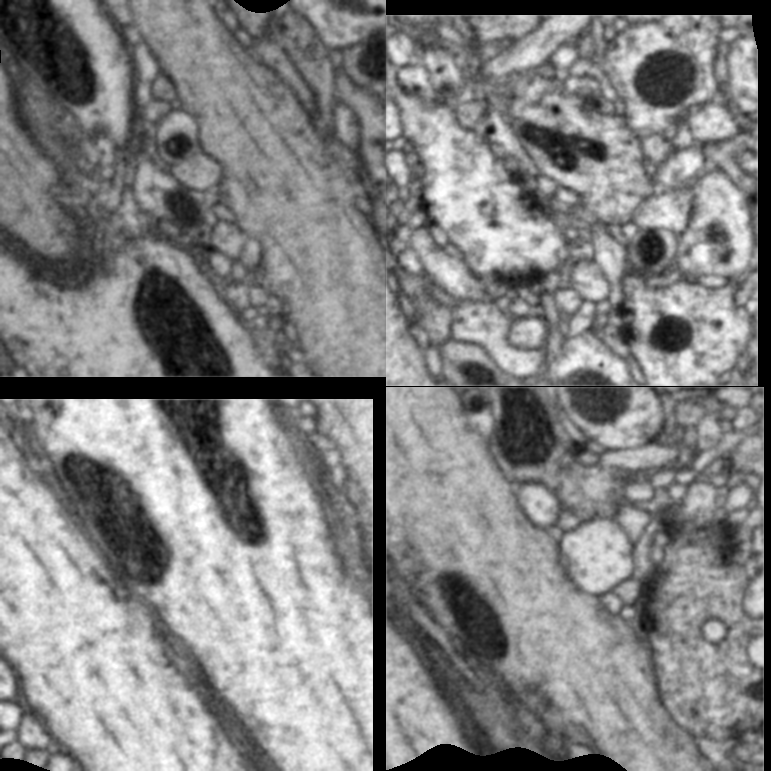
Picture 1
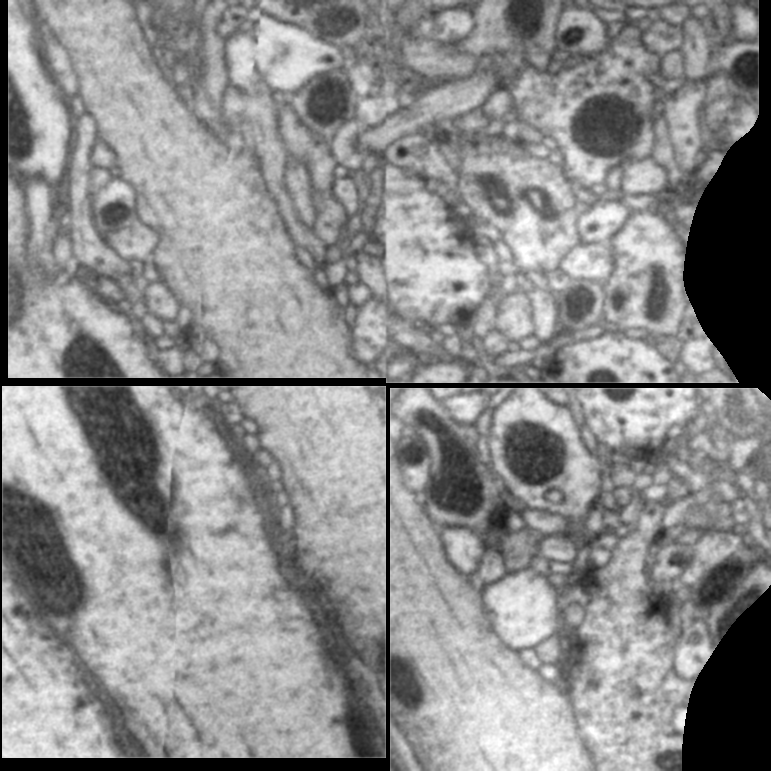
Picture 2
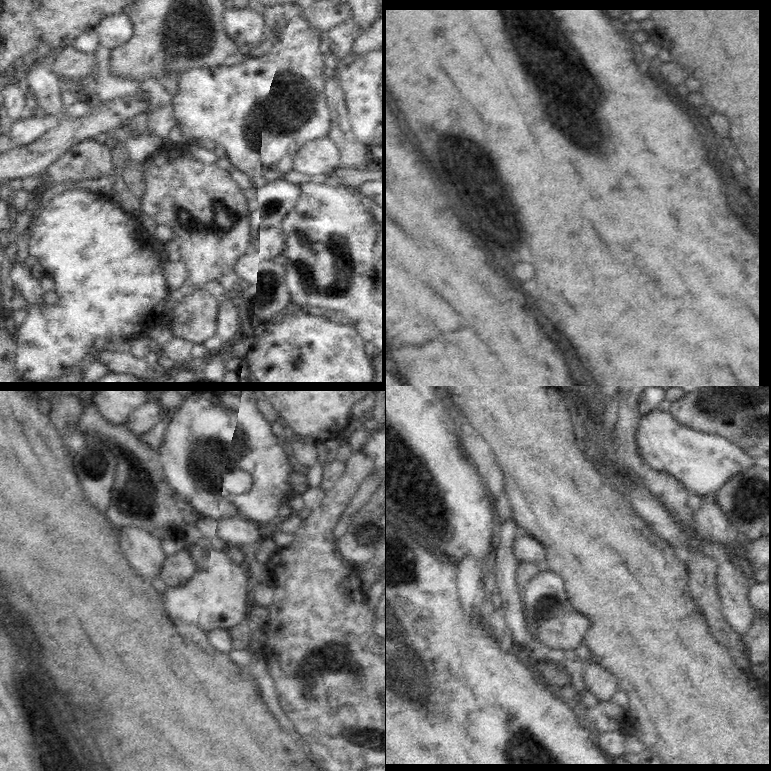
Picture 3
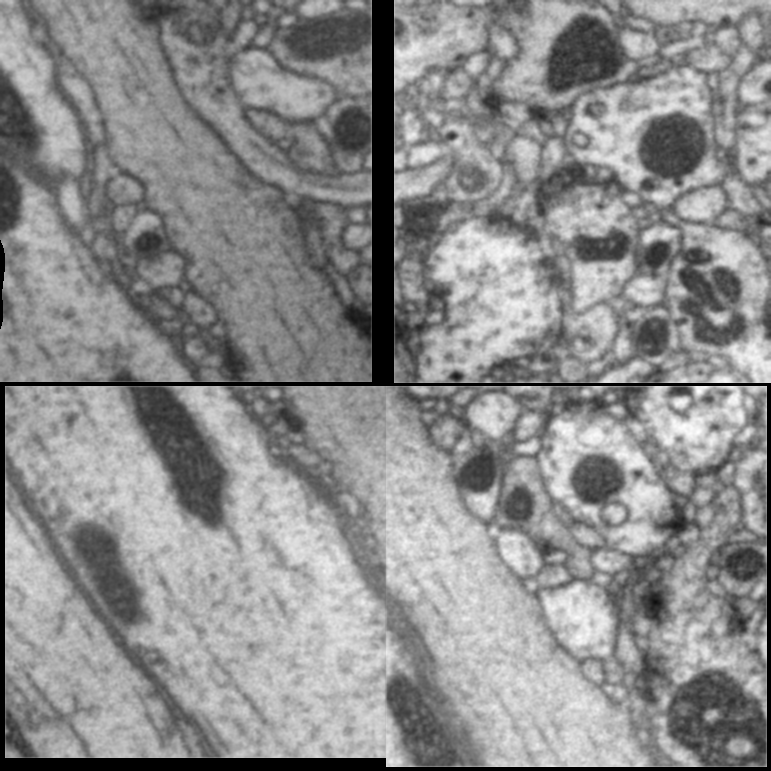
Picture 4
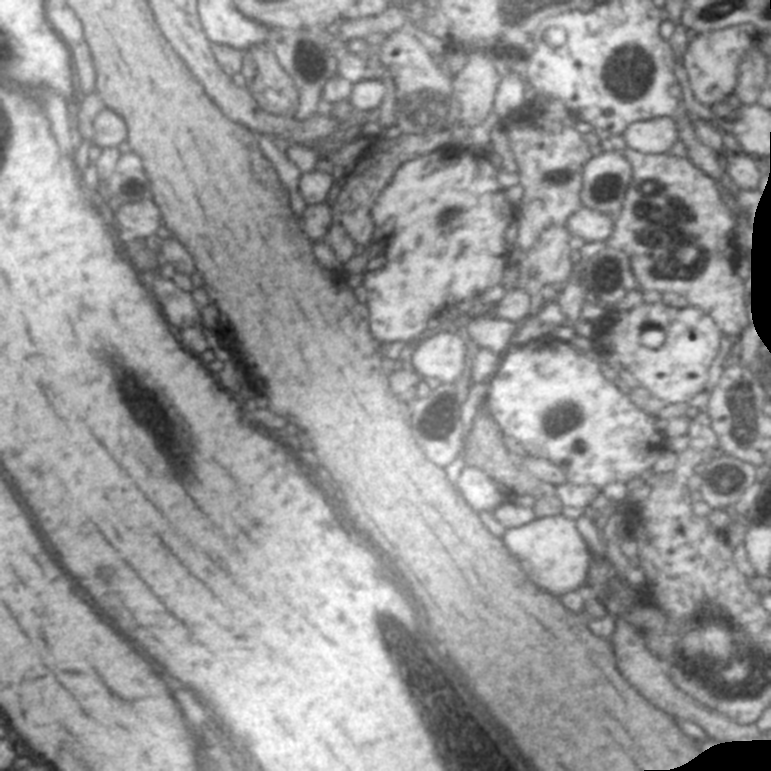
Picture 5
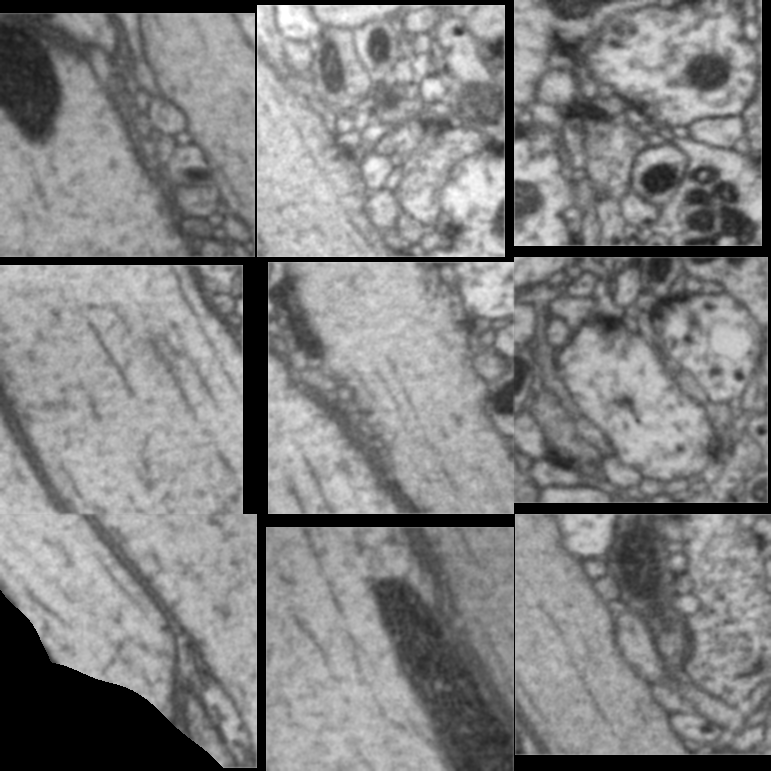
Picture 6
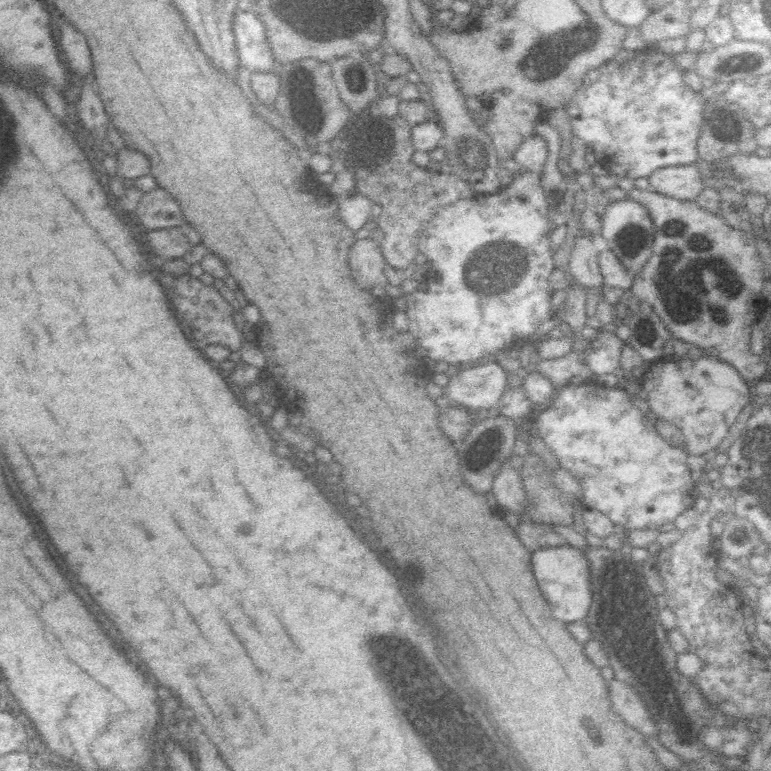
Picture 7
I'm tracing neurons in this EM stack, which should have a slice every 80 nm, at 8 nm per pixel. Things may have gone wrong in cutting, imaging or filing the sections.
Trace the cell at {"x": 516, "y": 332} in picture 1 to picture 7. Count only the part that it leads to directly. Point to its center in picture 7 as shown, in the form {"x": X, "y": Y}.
{"x": 481, "y": 387}

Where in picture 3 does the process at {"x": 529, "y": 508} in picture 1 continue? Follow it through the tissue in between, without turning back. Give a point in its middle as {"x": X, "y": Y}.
{"x": 145, "y": 552}

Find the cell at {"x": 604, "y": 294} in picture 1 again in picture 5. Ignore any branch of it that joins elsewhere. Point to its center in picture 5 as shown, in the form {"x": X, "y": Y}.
{"x": 548, "y": 263}

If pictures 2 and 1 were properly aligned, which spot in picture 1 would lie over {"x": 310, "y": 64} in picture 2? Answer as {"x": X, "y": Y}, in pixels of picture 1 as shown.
{"x": 360, "y": 16}

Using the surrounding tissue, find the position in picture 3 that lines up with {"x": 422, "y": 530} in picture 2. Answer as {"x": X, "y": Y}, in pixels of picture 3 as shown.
{"x": 106, "y": 546}

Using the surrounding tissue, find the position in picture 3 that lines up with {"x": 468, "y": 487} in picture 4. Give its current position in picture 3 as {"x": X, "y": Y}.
{"x": 86, "y": 476}

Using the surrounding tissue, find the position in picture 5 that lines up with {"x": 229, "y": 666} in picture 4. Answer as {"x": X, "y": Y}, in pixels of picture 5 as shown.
{"x": 228, "y": 628}

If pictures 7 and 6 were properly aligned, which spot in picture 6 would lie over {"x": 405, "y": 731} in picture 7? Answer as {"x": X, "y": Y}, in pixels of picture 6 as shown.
{"x": 404, "y": 685}

